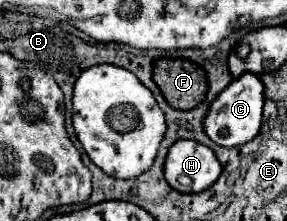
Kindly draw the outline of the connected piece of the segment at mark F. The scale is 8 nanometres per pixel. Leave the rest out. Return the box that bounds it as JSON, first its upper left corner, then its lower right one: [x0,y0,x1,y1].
[153,58,207,110]

